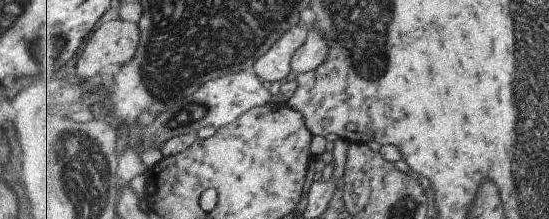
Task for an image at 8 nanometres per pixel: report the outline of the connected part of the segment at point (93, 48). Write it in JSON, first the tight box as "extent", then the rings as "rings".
{"extent":[77,22,141,77],"rings":[[[107,22],[88,40],[85,53],[77,65],[79,73],[83,77],[95,77],[108,65],[131,63],[137,55],[139,39],[141,29],[137,23]]]}

